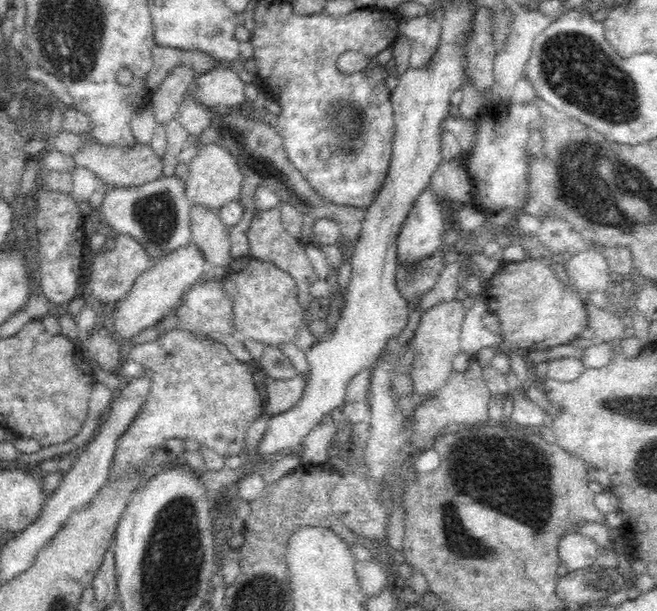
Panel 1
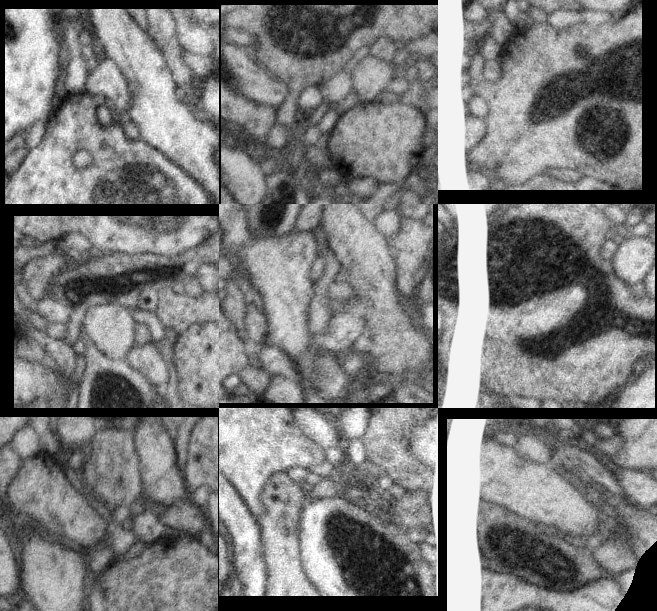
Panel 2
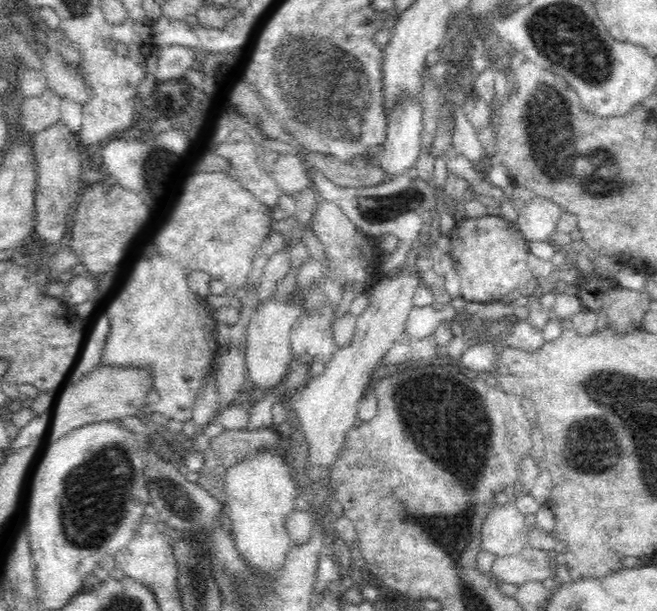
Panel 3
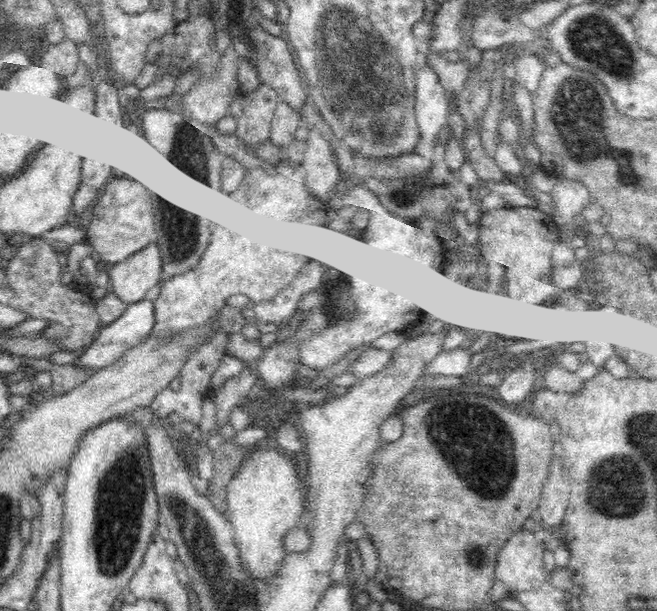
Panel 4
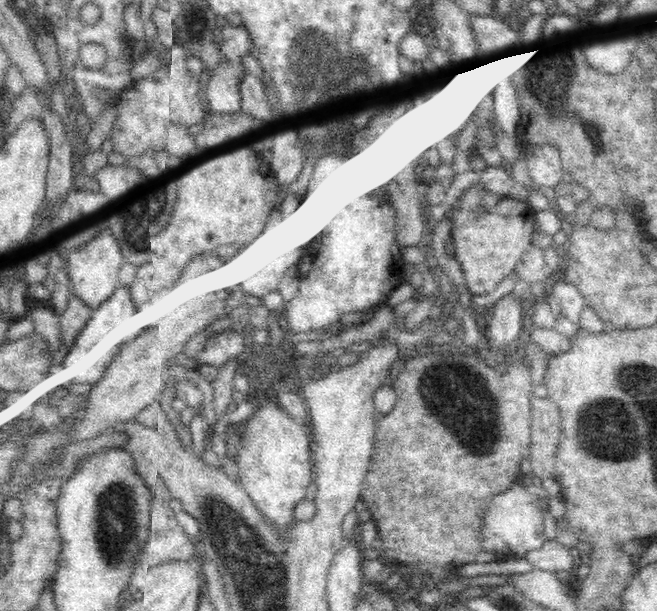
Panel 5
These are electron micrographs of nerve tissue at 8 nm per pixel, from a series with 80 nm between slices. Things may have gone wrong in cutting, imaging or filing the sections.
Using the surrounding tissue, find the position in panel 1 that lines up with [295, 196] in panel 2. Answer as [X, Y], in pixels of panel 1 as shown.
[439, 270]

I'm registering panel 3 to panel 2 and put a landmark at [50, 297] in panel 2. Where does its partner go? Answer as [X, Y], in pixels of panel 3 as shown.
[204, 64]

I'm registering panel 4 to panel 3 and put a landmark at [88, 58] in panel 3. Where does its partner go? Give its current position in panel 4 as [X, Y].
[111, 17]

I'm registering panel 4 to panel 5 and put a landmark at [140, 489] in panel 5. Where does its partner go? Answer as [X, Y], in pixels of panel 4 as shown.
[140, 481]

